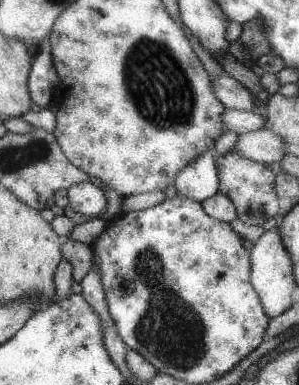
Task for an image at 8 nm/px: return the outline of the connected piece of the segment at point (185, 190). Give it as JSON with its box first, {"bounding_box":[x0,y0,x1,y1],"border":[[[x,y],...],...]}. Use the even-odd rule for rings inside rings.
{"bounding_box":[175,149,219,203],"border":[[[215,149],[201,153],[186,164],[175,177],[175,185],[182,197],[202,203],[219,192],[219,175]]]}

